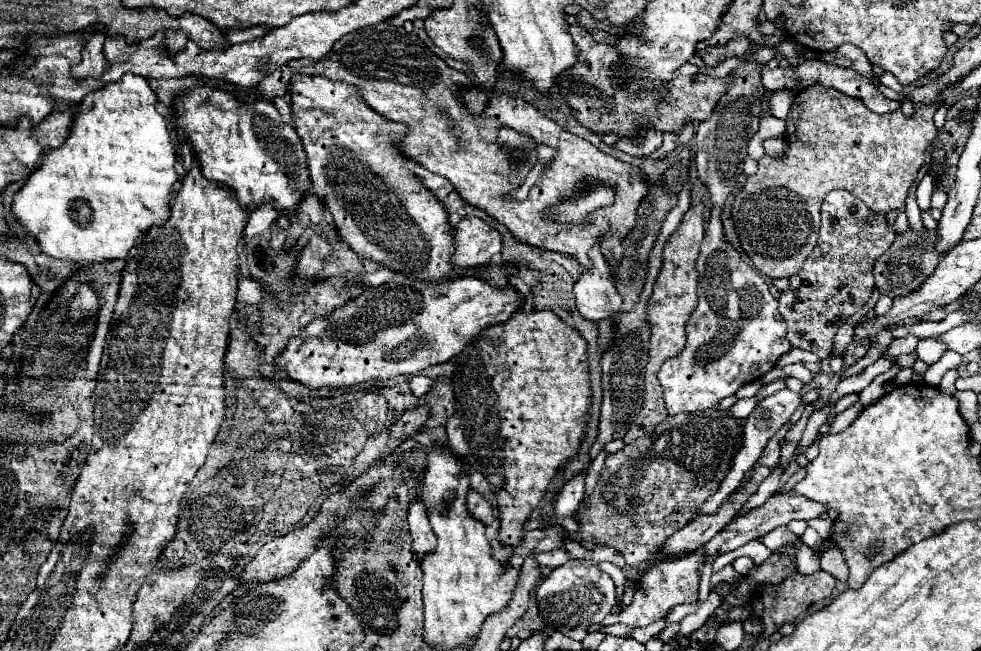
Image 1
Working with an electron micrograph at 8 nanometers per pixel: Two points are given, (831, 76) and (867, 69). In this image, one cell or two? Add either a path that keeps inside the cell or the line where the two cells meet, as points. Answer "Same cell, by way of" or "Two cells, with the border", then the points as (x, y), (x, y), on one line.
Two cells, with the border (816, 56), (825, 63), (853, 69), (853, 71), (857, 71), (857, 73), (861, 73), (861, 75), (869, 78), (870, 82), (873, 83)

